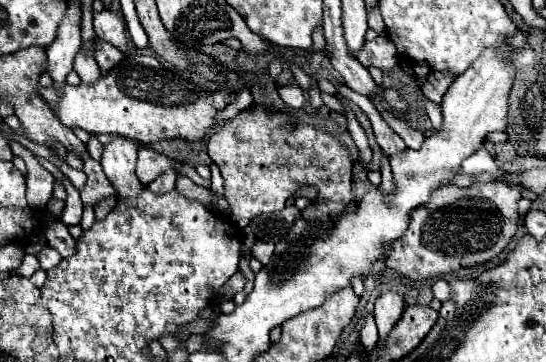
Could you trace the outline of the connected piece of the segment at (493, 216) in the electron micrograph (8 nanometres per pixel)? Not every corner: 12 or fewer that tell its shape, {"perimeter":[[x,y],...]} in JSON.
{"perimeter":[[448,184],[410,212],[386,266],[426,280],[494,260],[520,190]]}

